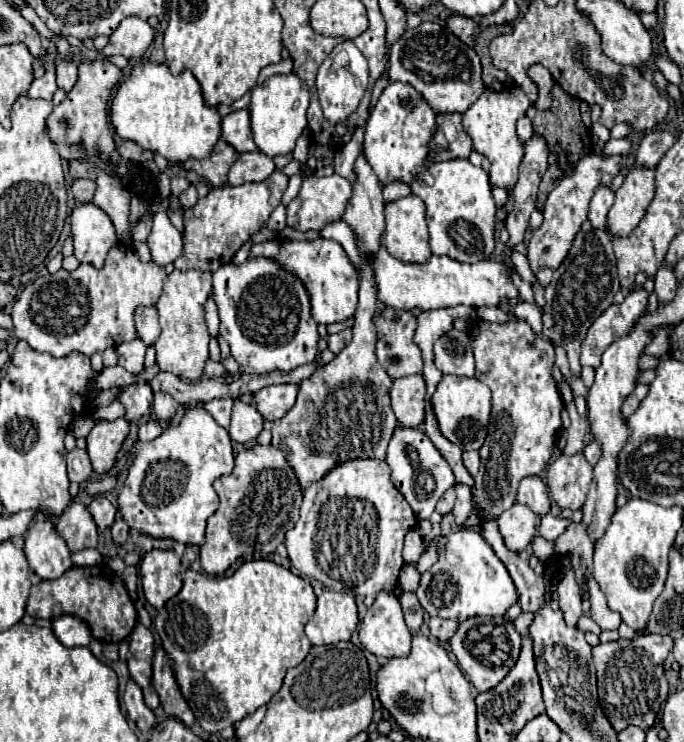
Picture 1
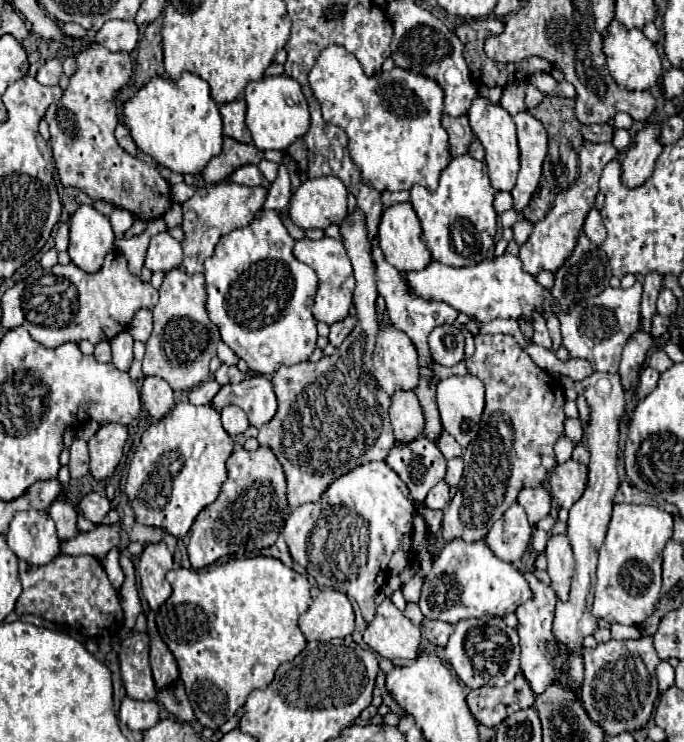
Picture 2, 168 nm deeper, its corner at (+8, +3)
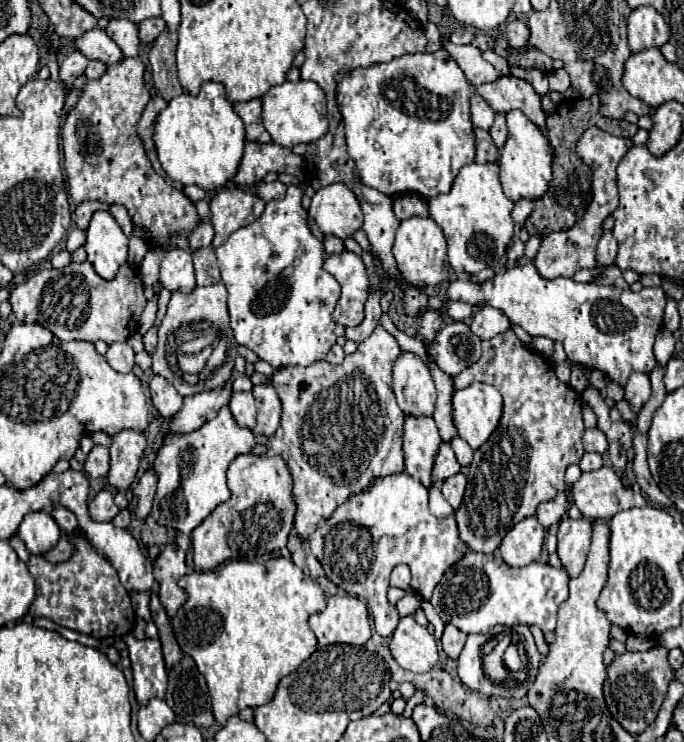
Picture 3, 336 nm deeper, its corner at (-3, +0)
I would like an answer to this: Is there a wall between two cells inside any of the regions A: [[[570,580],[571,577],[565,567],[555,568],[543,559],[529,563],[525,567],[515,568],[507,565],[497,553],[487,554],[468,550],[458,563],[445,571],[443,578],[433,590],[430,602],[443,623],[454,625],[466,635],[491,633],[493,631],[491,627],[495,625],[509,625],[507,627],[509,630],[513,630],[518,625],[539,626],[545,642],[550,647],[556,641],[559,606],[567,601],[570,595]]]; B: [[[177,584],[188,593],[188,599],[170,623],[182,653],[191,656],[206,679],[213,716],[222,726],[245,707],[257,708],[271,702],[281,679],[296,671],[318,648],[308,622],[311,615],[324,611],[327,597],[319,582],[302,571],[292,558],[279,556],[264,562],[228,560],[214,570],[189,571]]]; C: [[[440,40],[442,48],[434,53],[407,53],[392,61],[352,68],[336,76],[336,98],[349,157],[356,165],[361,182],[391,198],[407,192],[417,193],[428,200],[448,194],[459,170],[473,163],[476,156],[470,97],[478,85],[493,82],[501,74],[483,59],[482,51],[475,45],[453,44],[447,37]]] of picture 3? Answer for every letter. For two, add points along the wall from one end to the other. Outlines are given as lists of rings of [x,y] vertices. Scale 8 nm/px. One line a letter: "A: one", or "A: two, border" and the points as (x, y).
A: one
B: one
C: two, border (442, 48), (454, 60), (467, 81), (475, 88)

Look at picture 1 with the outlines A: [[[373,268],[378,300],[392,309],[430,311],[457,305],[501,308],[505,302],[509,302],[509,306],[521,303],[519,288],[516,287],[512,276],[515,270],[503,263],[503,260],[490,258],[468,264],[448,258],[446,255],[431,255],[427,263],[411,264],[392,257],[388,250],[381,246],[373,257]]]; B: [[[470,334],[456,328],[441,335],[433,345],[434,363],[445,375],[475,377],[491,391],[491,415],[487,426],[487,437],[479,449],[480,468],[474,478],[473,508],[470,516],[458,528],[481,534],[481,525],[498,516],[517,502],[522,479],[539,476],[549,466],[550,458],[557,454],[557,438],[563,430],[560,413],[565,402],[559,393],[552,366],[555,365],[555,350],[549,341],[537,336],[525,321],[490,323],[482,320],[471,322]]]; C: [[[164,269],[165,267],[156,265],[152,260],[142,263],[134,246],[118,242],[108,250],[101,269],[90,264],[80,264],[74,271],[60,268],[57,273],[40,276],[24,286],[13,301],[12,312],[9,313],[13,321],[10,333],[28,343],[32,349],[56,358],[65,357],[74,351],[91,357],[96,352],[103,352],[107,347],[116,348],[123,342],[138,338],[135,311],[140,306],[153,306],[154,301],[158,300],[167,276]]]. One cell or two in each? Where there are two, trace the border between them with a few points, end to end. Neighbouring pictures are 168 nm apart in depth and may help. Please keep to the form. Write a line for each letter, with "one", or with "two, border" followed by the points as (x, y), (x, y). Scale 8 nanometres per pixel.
A: one
B: two, border (470, 334), (469, 339), (474, 359), (475, 376)
C: one

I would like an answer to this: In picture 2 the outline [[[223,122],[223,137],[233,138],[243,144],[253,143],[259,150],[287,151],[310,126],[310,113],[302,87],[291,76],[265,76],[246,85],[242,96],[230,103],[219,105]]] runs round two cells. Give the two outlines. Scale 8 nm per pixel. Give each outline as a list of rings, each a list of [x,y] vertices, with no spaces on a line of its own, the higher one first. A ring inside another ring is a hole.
[[[265,76],[246,85],[242,93],[247,104],[245,124],[252,135],[253,144],[259,150],[287,151],[290,145],[300,136],[304,136],[310,126],[310,113],[302,92],[302,87],[291,76]]]
[[[243,97],[230,103],[219,105],[223,122],[223,137],[233,138],[243,144],[253,143],[252,135],[245,124],[247,104]]]

